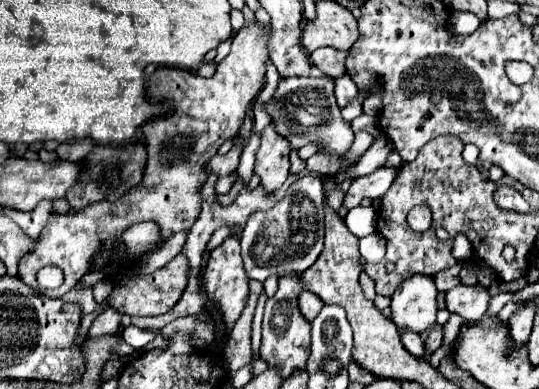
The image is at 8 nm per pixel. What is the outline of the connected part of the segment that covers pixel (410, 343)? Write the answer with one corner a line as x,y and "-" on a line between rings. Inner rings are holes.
402,331
402,345
416,357
424,357
424,345
422,337
416,335
414,331

